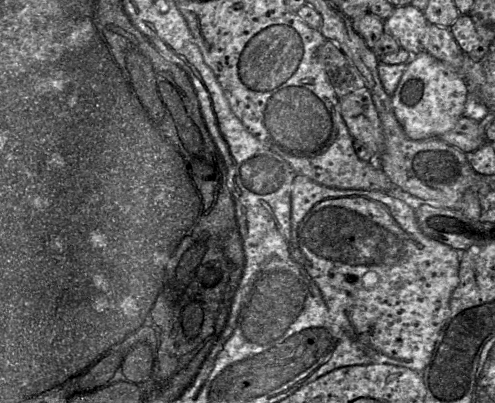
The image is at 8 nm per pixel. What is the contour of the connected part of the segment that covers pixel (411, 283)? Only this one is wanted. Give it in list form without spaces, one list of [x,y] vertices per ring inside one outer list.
[[[297,174],[291,191],[291,236],[290,253],[295,262],[305,265],[319,288],[334,322],[352,339],[366,347],[372,363],[392,364],[422,372],[427,366],[439,333],[449,317],[451,295],[459,282],[460,252],[427,237],[419,228],[415,209],[405,201],[381,191],[335,189],[323,186],[310,178]]]

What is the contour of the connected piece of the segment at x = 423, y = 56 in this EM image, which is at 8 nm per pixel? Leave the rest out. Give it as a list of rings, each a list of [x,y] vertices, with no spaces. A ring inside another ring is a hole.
[[[425,51],[411,56],[411,63],[391,95],[394,114],[406,135],[412,140],[439,138],[453,129],[465,114],[469,99],[469,89],[464,78],[450,65]]]

